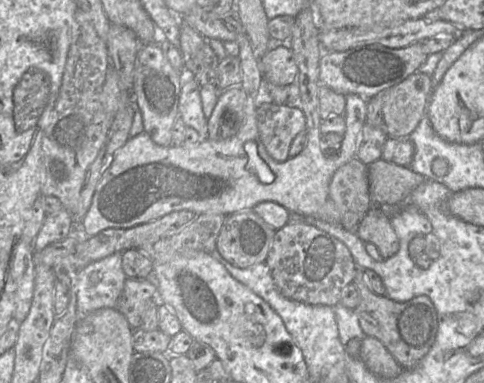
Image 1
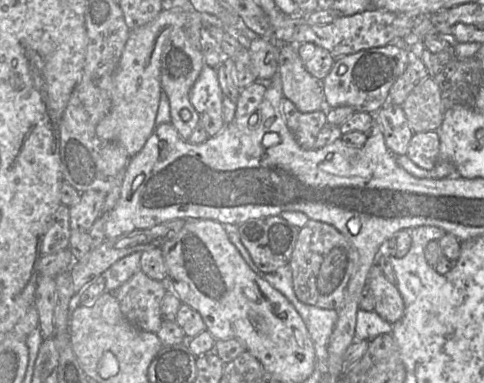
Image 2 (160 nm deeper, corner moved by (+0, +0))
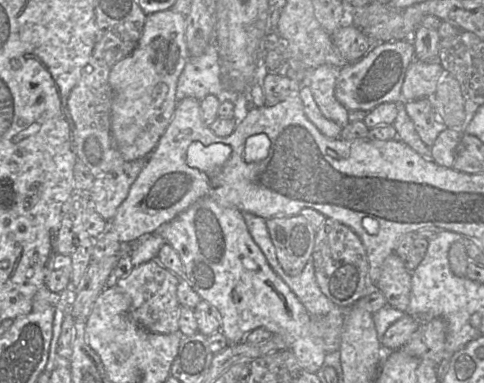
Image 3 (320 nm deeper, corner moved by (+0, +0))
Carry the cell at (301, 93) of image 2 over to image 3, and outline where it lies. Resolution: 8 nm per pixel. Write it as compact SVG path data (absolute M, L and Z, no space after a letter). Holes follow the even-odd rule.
M323 65L312 68L301 84L311 90L323 116L343 128L349 124L349 111L339 103L335 95L338 76L339 68Z

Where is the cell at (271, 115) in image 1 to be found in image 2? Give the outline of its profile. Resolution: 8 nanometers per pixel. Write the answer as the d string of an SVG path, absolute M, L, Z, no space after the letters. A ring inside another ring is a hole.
M283 99L281 111L299 146L305 150L314 148L318 134L328 124L326 111L302 113L287 99Z

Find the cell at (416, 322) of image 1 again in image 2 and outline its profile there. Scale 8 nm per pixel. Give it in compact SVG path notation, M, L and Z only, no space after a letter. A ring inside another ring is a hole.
M380 265L371 268L367 286L374 295L374 311L385 321L397 323L404 315L403 298L397 286L386 278Z

